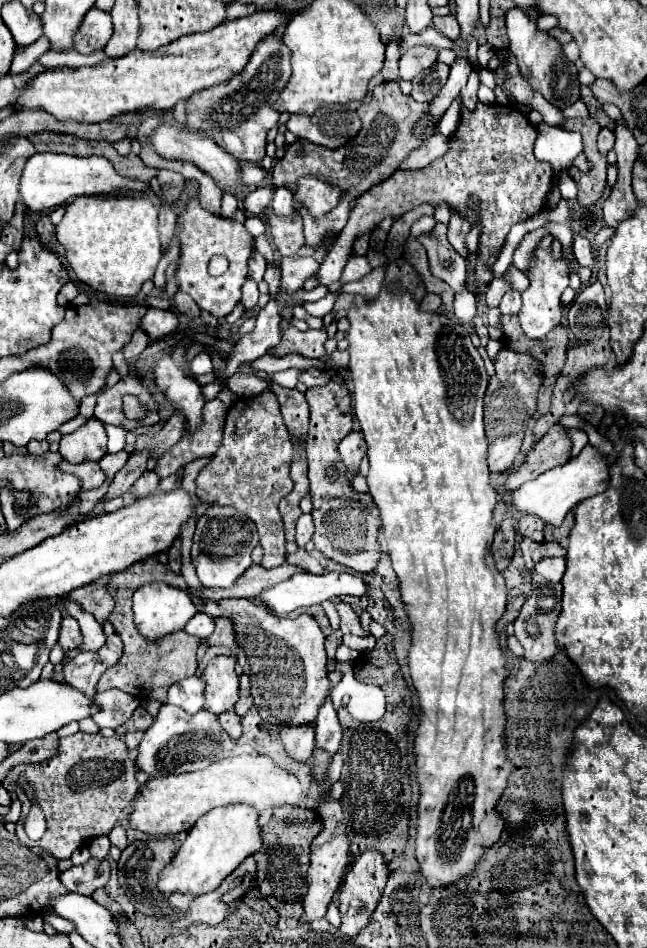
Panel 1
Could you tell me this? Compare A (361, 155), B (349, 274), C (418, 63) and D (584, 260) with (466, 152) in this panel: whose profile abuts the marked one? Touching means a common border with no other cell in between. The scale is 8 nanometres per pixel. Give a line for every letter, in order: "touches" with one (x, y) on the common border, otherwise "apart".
A: touches (377, 183)
B: touches (344, 266)
C: apart
D: apart

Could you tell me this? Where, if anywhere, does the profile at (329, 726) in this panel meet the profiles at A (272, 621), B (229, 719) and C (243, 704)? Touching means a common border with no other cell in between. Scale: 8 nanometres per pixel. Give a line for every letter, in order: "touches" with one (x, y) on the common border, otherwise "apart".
A: touches (318, 711)
B: apart
C: apart

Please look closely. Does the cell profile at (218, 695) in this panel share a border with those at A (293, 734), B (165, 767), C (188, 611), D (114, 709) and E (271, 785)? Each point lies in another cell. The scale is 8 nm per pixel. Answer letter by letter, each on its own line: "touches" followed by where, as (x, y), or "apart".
A: apart
B: touches (211, 711)
C: apart
D: apart
E: apart

